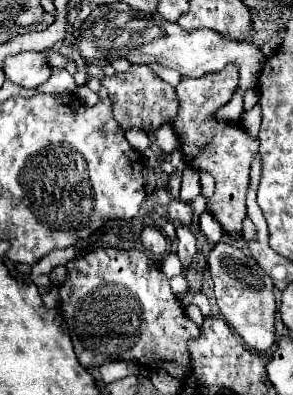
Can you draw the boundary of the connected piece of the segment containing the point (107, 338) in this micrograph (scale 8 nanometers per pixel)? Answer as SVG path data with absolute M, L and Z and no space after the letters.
M101 248L79 254L67 262L67 270L69 276L59 288L59 308L69 326L75 354L85 368L97 368L109 360L135 360L151 370L165 370L173 378L183 378L187 374L191 362L187 342L199 336L199 328L185 316L185 310L173 294L169 280L151 256L141 250Z

